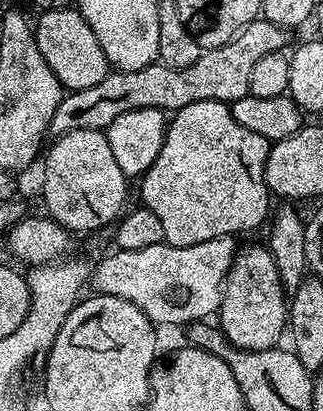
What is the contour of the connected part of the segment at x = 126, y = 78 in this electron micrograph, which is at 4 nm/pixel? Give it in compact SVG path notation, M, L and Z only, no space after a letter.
M263 17L247 23L230 41L217 47L201 50L198 61L190 69L166 69L158 61L137 71L113 70L98 85L90 89L70 91L63 96L54 112L51 134L64 135L74 129L107 129L114 117L130 113L130 109L158 109L165 113L175 113L194 101L218 101L231 105L248 96L250 72L266 53L284 51L287 48L289 28L279 27Z

